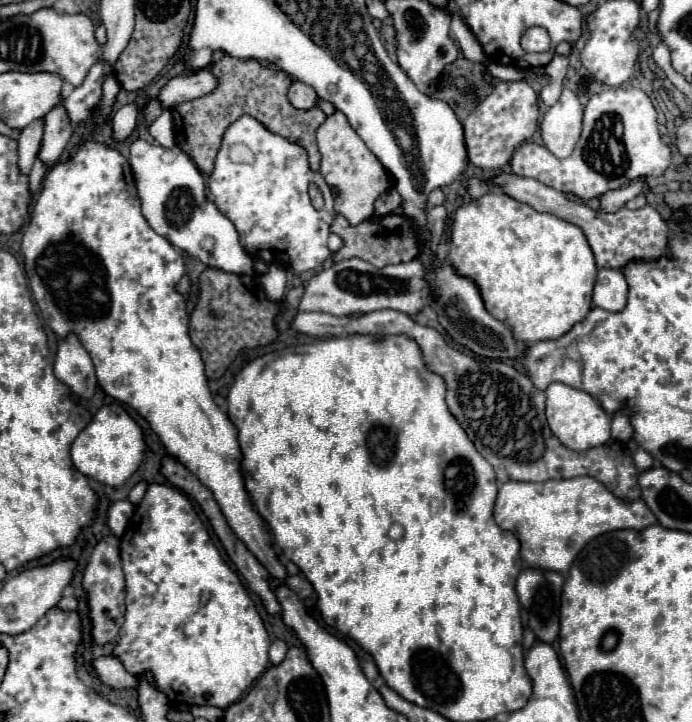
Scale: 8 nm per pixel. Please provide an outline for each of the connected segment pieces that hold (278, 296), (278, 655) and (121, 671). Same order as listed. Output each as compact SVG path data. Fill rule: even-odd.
M270 266L268 274L260 276L260 284L271 301L281 301L287 284L286 270L280 266Z
M276 640L272 646L270 646L270 662L272 664L278 664L278 662L282 662L282 658L286 656L286 644L282 642L282 640Z
M114 656L94 658L92 668L98 674L98 680L110 688L124 690L124 688L136 688L138 686L138 678L134 678L130 672L126 672L122 662L118 662Z

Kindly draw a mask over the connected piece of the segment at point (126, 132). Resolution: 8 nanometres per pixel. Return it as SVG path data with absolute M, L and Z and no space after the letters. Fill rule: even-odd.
M126 104L120 110L116 110L112 116L112 122L110 122L112 124L112 138L118 142L130 138L136 128L138 116L140 116L140 108L136 104Z

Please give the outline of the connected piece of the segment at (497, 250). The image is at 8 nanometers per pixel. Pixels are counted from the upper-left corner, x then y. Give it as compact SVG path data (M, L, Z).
M504 192L484 194L478 202L460 206L452 224L452 248L448 260L458 274L472 278L484 298L486 310L508 324L516 340L534 344L564 336L592 308L592 290L596 280L596 262L584 232L562 218L536 212L532 206L510 198Z

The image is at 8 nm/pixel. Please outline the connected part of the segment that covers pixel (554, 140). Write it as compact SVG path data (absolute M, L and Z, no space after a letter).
M564 88L558 102L548 108L540 122L540 132L546 148L556 158L572 154L582 132L582 104L570 88Z

